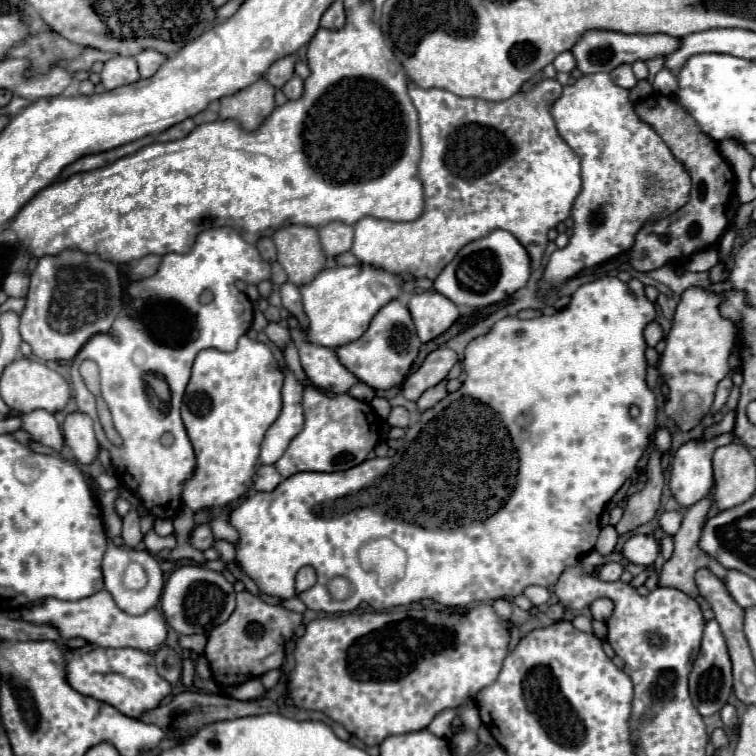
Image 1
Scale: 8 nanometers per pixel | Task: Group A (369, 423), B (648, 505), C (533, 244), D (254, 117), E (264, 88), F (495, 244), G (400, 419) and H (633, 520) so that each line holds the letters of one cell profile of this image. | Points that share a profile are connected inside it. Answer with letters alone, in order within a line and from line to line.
A
B H
C
D E
F
G

